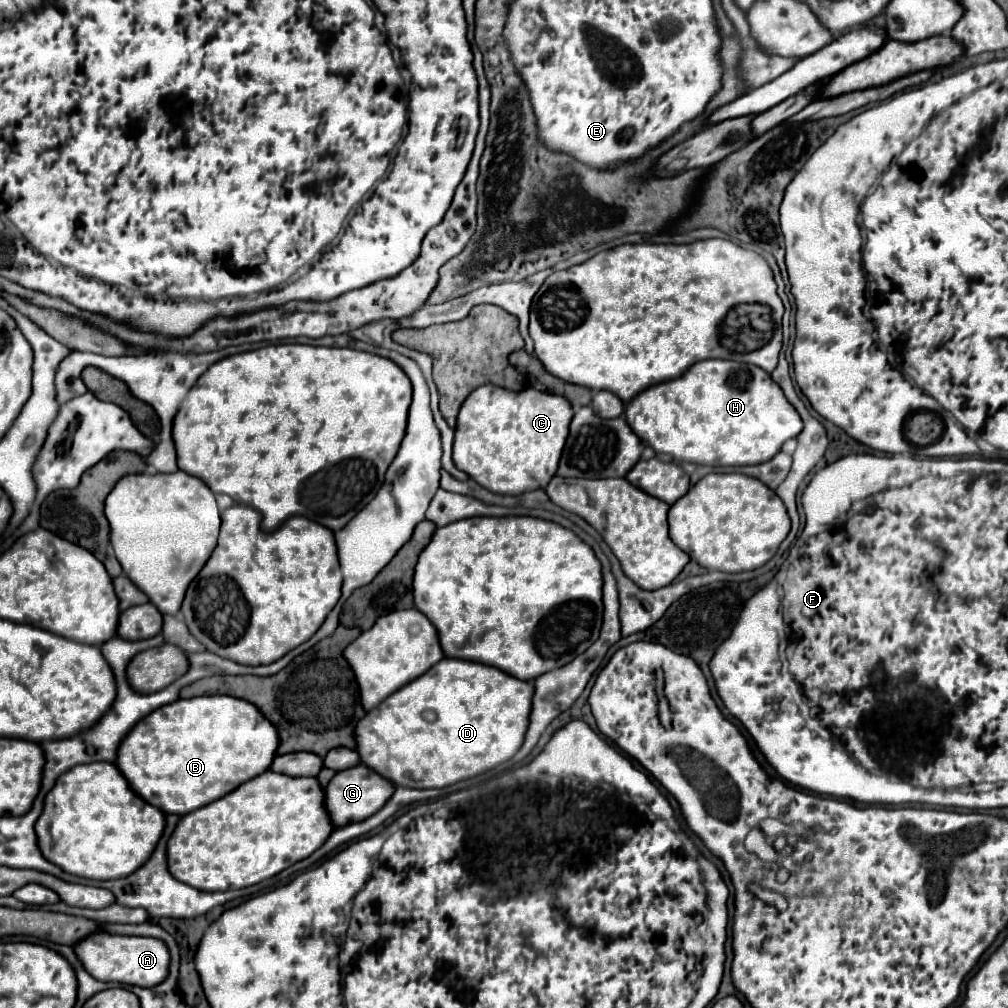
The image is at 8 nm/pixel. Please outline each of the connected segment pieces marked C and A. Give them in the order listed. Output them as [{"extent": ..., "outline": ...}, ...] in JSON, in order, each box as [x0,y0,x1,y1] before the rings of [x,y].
[{"extent":[453,385,573,495],"outline":[[[497,385],[477,387],[463,403],[453,443],[453,463],[481,487],[501,495],[521,495],[547,487],[557,471],[573,419],[571,403],[533,387],[507,391]]]},{"extent":[75,933,169,987],"outline":[[[95,933],[75,945],[75,953],[79,955],[83,967],[89,975],[99,981],[139,985],[139,987],[155,987],[167,979],[169,971],[169,949],[161,939],[155,937],[127,937],[113,933]]]}]

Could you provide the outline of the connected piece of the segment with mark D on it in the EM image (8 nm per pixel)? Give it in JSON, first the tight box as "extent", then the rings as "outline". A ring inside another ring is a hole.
{"extent":[355,657,533,787],"outline":[[[445,657],[427,673],[395,691],[359,721],[355,727],[357,751],[367,767],[393,781],[397,787],[449,787],[457,781],[465,781],[495,769],[519,751],[523,745],[523,735],[527,733],[533,691],[531,681],[511,677],[497,667]]]}

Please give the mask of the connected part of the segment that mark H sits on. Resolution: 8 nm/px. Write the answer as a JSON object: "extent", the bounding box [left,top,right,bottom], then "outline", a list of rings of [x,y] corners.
{"extent":[627,359,803,465],"outline":[[[707,359],[681,377],[653,385],[627,403],[629,427],[657,453],[703,465],[759,465],[773,459],[787,439],[801,433],[803,421],[771,375],[749,363]]]}

